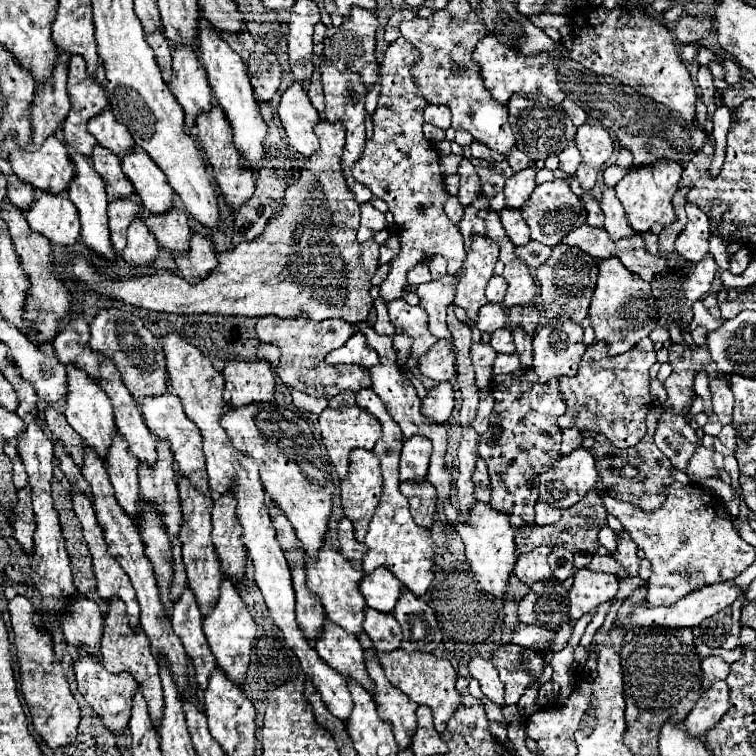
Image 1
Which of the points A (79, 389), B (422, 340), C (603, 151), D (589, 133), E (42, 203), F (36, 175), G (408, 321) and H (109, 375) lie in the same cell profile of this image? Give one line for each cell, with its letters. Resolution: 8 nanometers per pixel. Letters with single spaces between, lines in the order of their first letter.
A
B G
C D
E
F
H

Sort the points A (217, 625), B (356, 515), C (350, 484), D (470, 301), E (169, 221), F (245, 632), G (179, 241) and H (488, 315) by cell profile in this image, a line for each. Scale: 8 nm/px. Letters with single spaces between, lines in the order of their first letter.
A F
B C
D
E G
H

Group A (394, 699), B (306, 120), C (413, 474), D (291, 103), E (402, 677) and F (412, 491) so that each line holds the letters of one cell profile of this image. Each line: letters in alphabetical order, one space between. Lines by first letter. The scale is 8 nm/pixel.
A
B D
C
E
F

